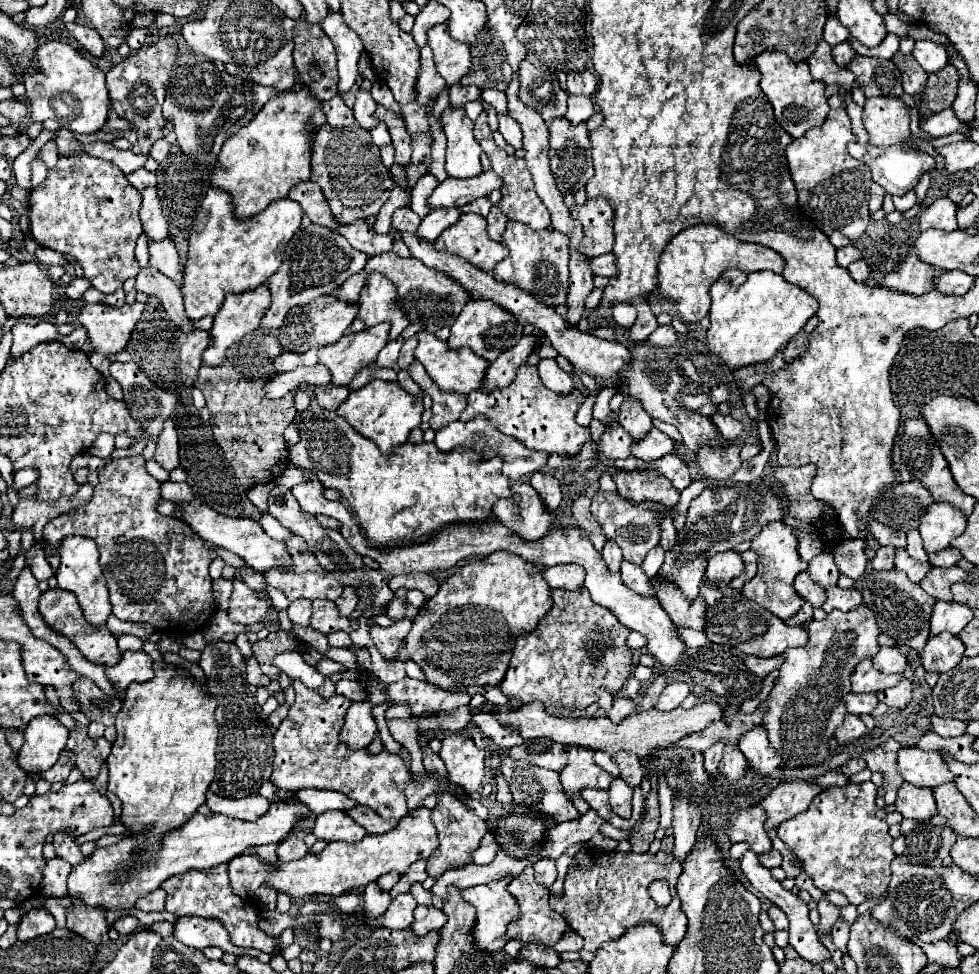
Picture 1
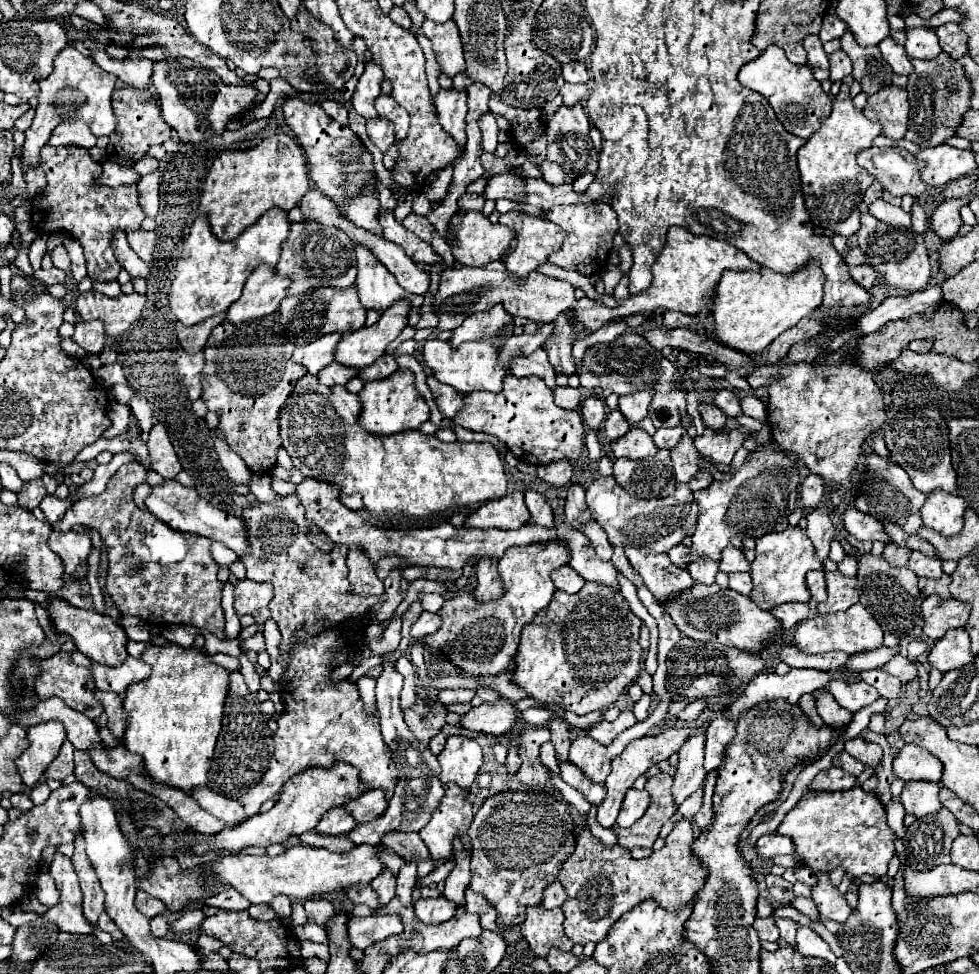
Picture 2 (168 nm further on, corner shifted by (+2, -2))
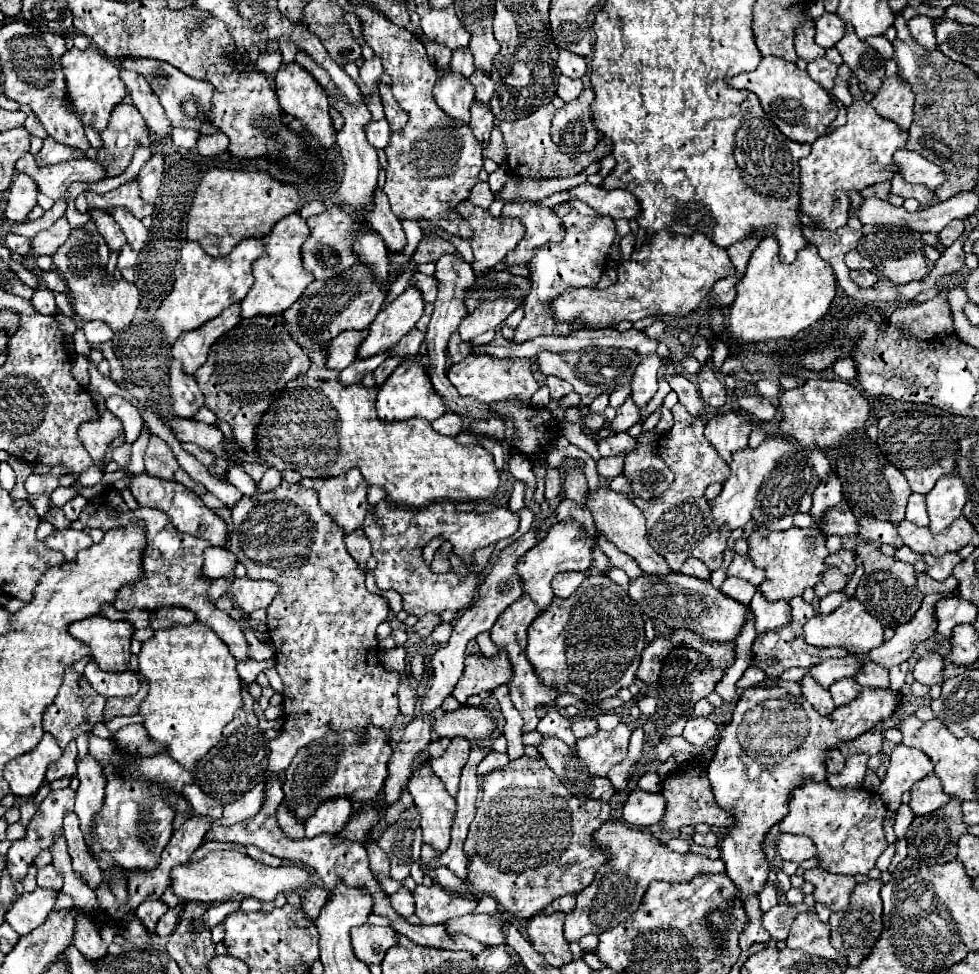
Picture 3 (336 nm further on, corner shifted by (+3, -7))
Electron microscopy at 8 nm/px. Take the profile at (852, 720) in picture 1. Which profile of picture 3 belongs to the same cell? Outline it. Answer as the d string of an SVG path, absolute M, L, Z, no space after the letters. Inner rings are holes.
M808 675L802 679L800 687L802 687L802 695L806 697L806 701L808 701L820 715L830 715L830 713L836 709L830 691L824 691L822 687L816 687L816 683L812 683L812 679L808 679Z

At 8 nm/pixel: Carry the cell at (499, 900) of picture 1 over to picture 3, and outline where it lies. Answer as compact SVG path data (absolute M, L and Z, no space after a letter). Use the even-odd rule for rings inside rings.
M520 757L510 761L502 769L494 769L484 775L484 797L476 811L474 821L464 843L468 855L468 883L478 893L486 893L500 903L500 909L530 919L542 913L542 909L568 893L582 891L592 883L596 869L606 861L606 855L598 851L592 841L592 831L610 819L608 801L600 799L578 799L558 779L558 775L540 759Z

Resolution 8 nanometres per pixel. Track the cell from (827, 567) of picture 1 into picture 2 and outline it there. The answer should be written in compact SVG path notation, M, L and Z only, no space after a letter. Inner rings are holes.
M819 506L807 514L807 536L815 544L817 558L823 562L829 556L829 544L835 540L835 528L829 516L829 508Z

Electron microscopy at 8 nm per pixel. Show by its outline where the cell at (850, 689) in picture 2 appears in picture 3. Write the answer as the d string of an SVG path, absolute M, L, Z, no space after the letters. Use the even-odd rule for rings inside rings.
M842 679L840 683L834 683L830 687L830 693L832 693L832 699L838 707L842 705L848 705L850 701L854 701L856 697L860 697L860 691L862 687L856 683L856 679Z

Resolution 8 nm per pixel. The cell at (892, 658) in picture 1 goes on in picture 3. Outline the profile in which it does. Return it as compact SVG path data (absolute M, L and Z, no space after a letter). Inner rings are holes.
M930 653L928 657L922 657L918 665L914 667L912 675L918 683L924 685L942 685L942 669L944 669L944 657L938 653Z

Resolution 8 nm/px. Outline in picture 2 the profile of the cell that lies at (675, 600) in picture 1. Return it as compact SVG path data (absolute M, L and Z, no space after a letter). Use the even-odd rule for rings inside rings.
M625 546L625 554L631 566L641 574L645 586L651 590L657 602L663 602L665 598L675 596L681 590L687 590L695 584L691 574L685 568L671 564L667 554L655 554L649 548L631 546Z

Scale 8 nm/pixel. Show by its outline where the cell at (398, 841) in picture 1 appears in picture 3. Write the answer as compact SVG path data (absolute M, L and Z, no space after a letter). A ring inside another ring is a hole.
M214 851L196 863L184 863L172 869L172 889L182 901L202 901L202 903L222 903L240 897L252 897L260 903L274 901L278 893L298 893L310 887L310 871L300 865L280 865L270 867L254 861L252 857L238 851Z

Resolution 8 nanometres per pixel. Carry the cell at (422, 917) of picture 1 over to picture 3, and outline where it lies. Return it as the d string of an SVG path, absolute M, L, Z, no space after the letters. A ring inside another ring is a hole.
M424 885L416 887L414 901L416 915L424 925L446 923L448 919L472 913L476 907L476 901L468 897L448 893L442 887L424 887Z

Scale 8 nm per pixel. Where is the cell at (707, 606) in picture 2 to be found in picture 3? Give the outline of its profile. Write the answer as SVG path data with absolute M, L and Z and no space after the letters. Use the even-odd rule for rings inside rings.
M682 573L672 575L640 575L630 581L630 597L640 605L640 609L654 619L664 621L674 631L692 631L704 641L728 643L734 641L750 617L750 607L738 603L736 599L714 589L710 581L688 577Z

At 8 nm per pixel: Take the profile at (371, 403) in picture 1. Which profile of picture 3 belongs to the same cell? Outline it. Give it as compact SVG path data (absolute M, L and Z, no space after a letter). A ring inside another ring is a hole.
M402 363L396 367L396 371L386 379L382 387L378 387L376 397L376 413L382 423L396 423L406 421L412 417L422 417L426 421L434 421L446 413L444 401L432 391L432 383L428 379L428 373L422 363Z

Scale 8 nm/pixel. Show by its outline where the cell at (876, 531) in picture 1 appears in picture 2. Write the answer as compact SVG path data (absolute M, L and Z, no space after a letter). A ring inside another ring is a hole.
M847 508L843 512L843 526L857 540L871 540L871 542L881 540L881 542L889 544L889 536L885 534L881 522L869 514L859 512L857 508Z

